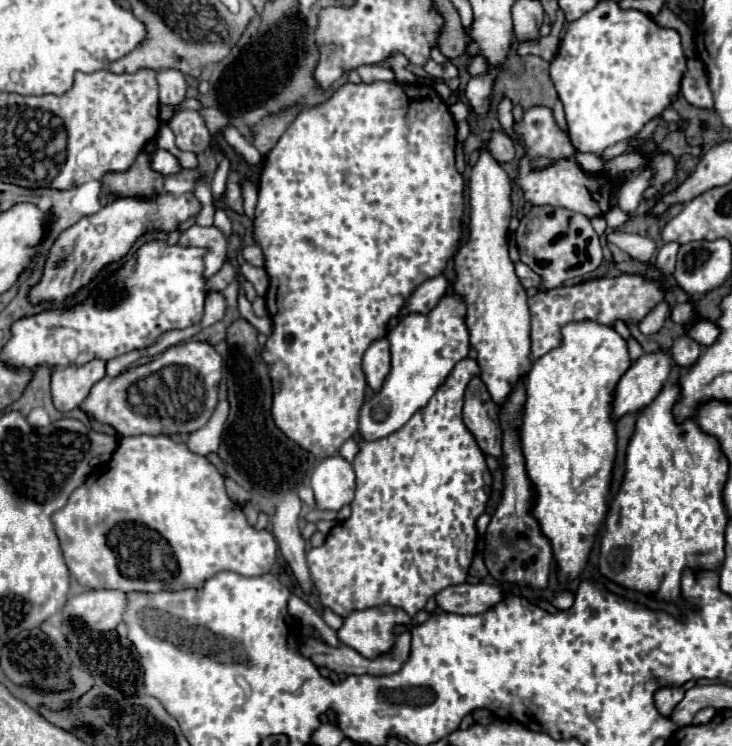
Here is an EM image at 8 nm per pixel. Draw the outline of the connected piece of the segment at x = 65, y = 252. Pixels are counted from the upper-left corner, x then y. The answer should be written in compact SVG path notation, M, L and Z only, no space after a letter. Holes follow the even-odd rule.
M164 192L154 198L140 198L140 196L116 198L114 202L104 206L98 214L84 216L80 222L76 222L74 226L70 226L58 236L58 240L54 242L54 252L48 252L50 264L44 264L42 278L38 280L38 284L34 284L28 290L28 300L32 304L64 302L66 298L86 288L98 276L100 270L124 258L140 236L148 232L172 232L180 228L186 220L194 218L200 210L202 210L202 204L194 196L194 192L184 192L180 196L172 196ZM58 256L66 256L70 264L66 264L66 268L58 268L58 264L54 264Z

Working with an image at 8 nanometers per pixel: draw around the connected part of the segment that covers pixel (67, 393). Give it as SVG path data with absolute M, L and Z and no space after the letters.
M90 360L84 366L54 368L52 372L52 400L60 412L78 408L88 396L90 388L106 376L106 360Z

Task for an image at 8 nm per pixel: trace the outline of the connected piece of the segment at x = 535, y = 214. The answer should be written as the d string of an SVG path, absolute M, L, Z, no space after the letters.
M534 206L520 220L520 226L516 230L516 244L520 262L530 266L540 276L540 292L554 290L566 280L582 278L602 264L602 244L590 220L568 208Z

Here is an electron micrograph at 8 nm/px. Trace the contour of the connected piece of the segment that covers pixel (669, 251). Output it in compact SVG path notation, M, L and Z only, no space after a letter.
M668 242L668 244L664 244L664 246L660 248L658 258L656 258L656 268L658 268L664 276L668 276L668 274L674 272L674 264L676 264L678 248L680 248L678 242Z

